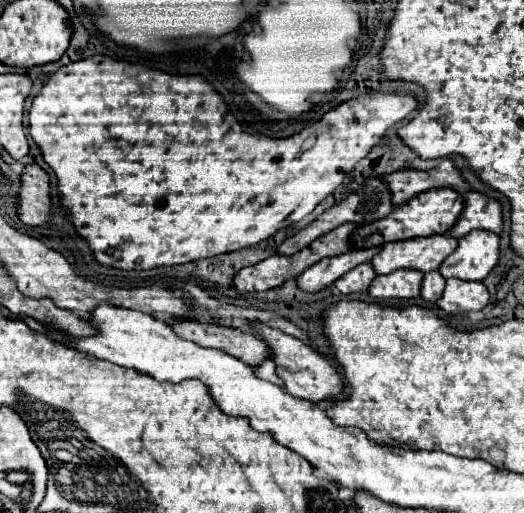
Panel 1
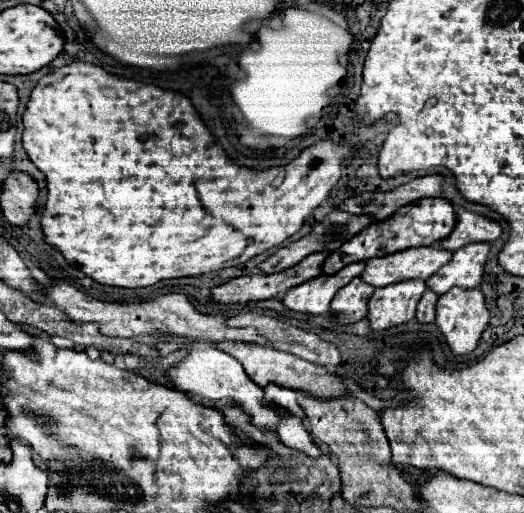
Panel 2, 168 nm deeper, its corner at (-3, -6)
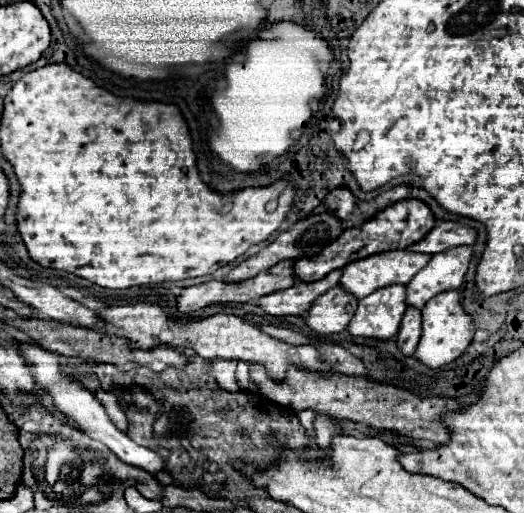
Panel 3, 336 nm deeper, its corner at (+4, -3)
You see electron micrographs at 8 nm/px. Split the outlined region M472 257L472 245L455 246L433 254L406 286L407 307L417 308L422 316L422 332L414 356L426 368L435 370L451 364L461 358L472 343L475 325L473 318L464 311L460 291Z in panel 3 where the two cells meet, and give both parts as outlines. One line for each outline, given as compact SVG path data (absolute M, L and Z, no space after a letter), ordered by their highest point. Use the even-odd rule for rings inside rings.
M472 245L455 246L444 252L433 254L430 260L406 286L406 304L407 307L417 308L422 311L426 303L440 294L440 292L447 292L447 290L460 290L465 275L467 274L470 260L473 257Z
M460 290L440 292L430 299L421 311L422 332L414 356L429 369L441 369L451 364L467 351L475 333L473 318L464 311Z

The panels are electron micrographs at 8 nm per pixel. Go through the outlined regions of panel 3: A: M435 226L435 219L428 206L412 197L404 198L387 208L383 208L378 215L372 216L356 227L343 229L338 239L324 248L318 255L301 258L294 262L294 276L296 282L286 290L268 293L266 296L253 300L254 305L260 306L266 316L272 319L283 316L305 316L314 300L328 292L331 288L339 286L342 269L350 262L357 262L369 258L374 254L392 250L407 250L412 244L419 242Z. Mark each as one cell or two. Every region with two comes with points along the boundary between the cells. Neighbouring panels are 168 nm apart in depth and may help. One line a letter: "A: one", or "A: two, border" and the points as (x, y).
A: two, border (341, 269), (333, 269), (315, 281), (296, 279)

